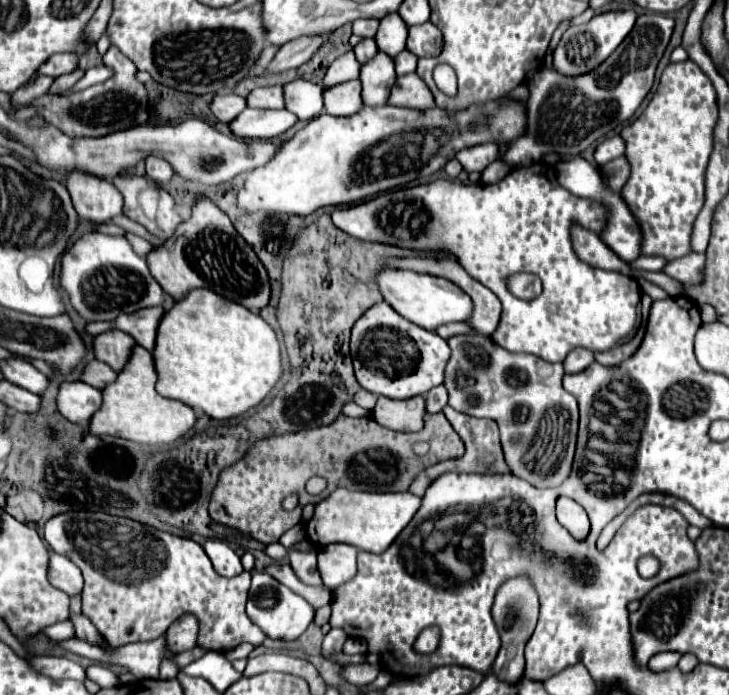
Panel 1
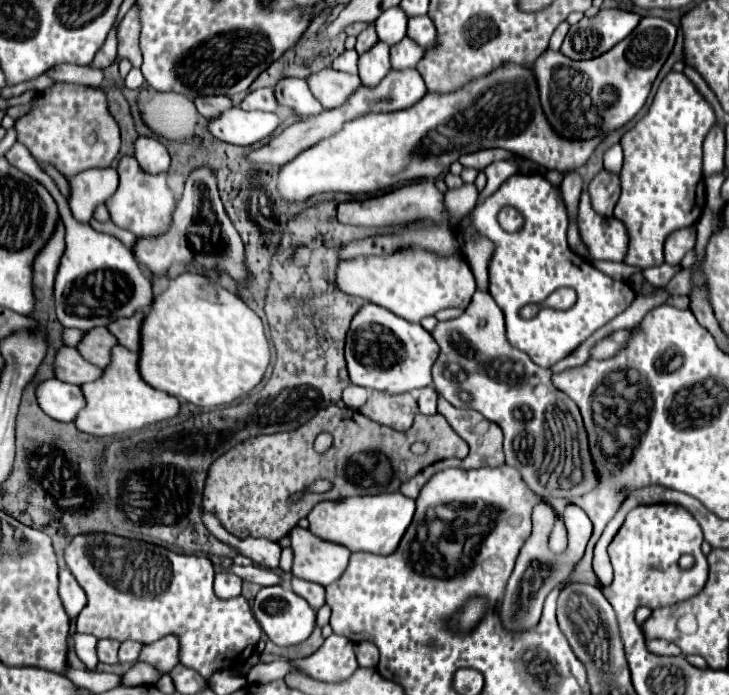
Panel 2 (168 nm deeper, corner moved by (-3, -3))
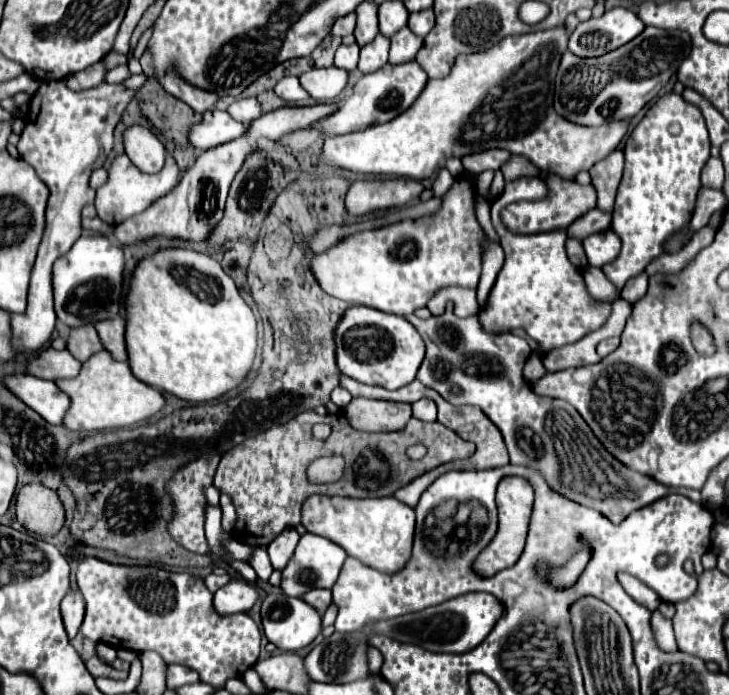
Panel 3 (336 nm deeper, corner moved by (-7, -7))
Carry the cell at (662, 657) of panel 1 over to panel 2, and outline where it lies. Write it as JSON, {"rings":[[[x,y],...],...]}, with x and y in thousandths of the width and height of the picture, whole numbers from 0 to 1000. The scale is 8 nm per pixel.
{"rings":[[[894,919],[889,922],[889,934],[900,942],[936,942],[936,937],[919,925],[919,922],[911,922],[911,919]]]}

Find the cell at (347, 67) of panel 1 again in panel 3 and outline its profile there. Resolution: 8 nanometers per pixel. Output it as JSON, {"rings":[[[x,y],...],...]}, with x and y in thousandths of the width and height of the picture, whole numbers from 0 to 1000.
{"rings":[[[466,65],[466,71],[461,73],[461,88],[458,94],[475,102],[486,102],[491,96],[491,73],[494,68],[486,65]]]}

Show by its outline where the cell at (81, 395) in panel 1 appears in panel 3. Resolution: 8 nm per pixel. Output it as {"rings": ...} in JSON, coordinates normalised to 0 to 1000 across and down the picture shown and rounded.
{"rings":[[[19,540],[5,545],[11,560],[22,565],[38,586],[55,594],[66,609],[85,612],[96,586],[96,571],[74,551],[44,540]]]}

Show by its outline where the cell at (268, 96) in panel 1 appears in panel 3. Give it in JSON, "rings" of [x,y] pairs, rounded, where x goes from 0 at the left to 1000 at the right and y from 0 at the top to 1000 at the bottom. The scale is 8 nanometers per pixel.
{"rings":[[[340,140],[340,142],[329,142],[324,148],[318,148],[313,154],[313,163],[318,168],[324,168],[324,174],[335,174],[335,177],[346,177],[348,171],[354,171],[362,160],[359,151],[351,140]]]}

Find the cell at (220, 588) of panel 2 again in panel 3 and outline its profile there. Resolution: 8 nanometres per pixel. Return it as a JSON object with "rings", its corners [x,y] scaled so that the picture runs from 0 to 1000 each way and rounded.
{"rings":[[[324,833],[294,853],[294,876],[299,876],[299,882],[307,885],[337,882],[348,871],[351,859],[354,853],[346,842],[340,842],[335,833]]]}

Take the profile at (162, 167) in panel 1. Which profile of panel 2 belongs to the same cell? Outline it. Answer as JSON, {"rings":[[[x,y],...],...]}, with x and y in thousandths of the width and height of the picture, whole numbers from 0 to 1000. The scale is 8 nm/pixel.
{"rings":[[[189,197],[184,203],[184,226],[192,235],[192,240],[209,252],[230,246],[233,240],[230,214],[217,200],[209,197]]]}

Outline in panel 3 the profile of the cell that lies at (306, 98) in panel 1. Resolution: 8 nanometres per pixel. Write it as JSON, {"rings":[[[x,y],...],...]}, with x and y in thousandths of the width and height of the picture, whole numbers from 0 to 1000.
{"rings":[[[390,111],[381,117],[381,122],[376,125],[376,134],[390,142],[398,151],[412,151],[420,148],[425,142],[425,137],[420,134],[420,128],[412,122],[409,111]]]}

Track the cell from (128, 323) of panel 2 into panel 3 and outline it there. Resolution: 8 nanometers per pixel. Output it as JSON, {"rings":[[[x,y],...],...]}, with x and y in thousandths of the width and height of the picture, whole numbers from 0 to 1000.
{"rings":[[[156,456],[154,462],[137,462],[137,468],[132,468],[134,479],[137,479],[137,491],[143,491],[145,505],[154,508],[154,514],[159,514],[162,519],[176,519],[176,505],[173,505],[173,459],[170,456]]]}

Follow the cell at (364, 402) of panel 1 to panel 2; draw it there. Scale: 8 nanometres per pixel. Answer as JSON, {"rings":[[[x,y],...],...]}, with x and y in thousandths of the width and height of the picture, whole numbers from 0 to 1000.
{"rings":[[[477,554],[477,560],[472,560],[472,568],[469,568],[469,577],[480,588],[494,588],[494,583],[499,583],[502,574],[505,574],[505,560],[491,554]]]}

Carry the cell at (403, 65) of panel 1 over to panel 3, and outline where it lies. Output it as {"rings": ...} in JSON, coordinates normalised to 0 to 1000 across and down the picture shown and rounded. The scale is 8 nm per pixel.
{"rings":[[[554,39],[543,53],[538,53],[538,68],[535,68],[535,91],[549,94],[549,91],[562,91],[571,85],[571,76],[579,68],[579,56],[568,53],[568,47]]]}

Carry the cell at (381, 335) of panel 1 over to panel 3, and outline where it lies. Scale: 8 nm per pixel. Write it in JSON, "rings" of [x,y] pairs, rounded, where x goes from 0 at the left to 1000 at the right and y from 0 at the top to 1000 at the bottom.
{"rings":[[[480,442],[461,473],[461,494],[461,519],[475,542],[527,560],[562,554],[584,514],[584,496],[560,459],[510,442]]]}

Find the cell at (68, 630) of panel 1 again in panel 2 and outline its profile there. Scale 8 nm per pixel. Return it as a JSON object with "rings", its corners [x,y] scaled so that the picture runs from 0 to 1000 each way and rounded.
{"rings":[[[110,911],[102,914],[104,940],[107,940],[107,945],[118,954],[118,960],[121,960],[123,965],[129,965],[129,963],[132,963],[132,954],[134,954],[132,928],[134,928],[134,919],[126,917],[126,914],[110,914]]]}

